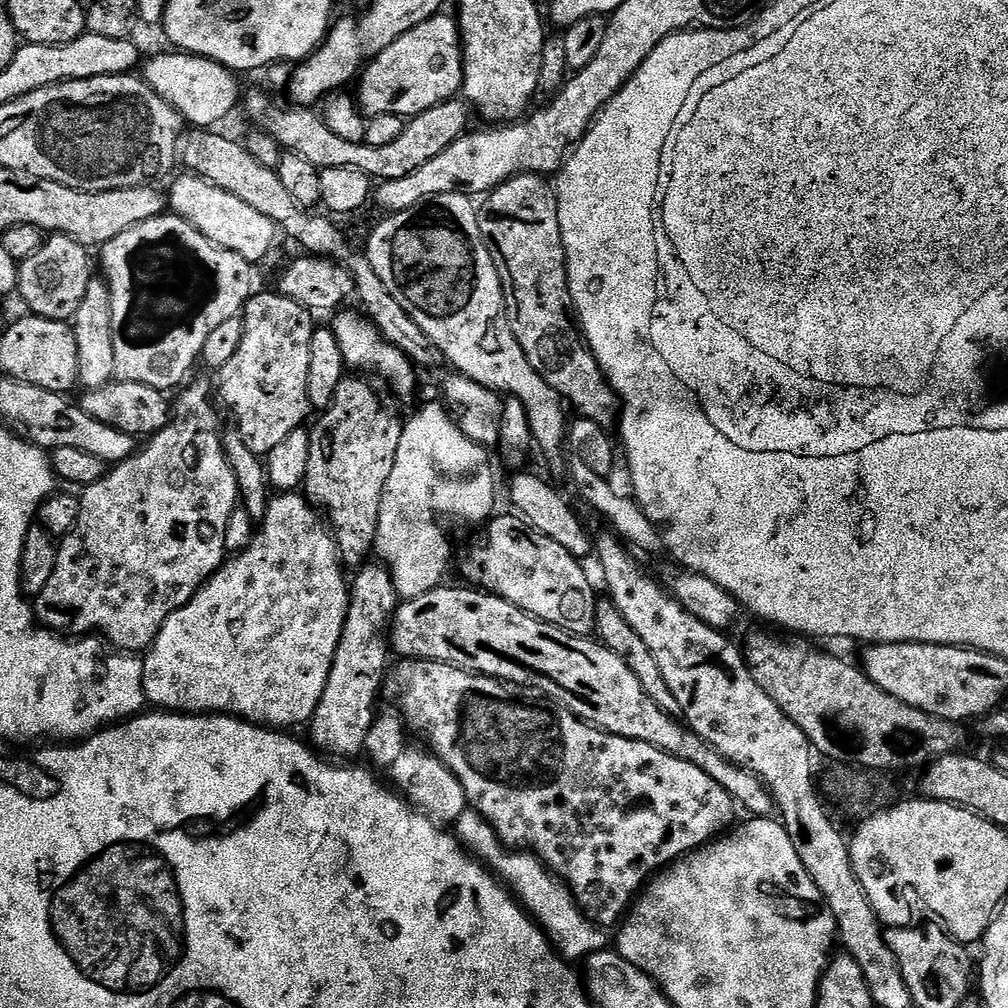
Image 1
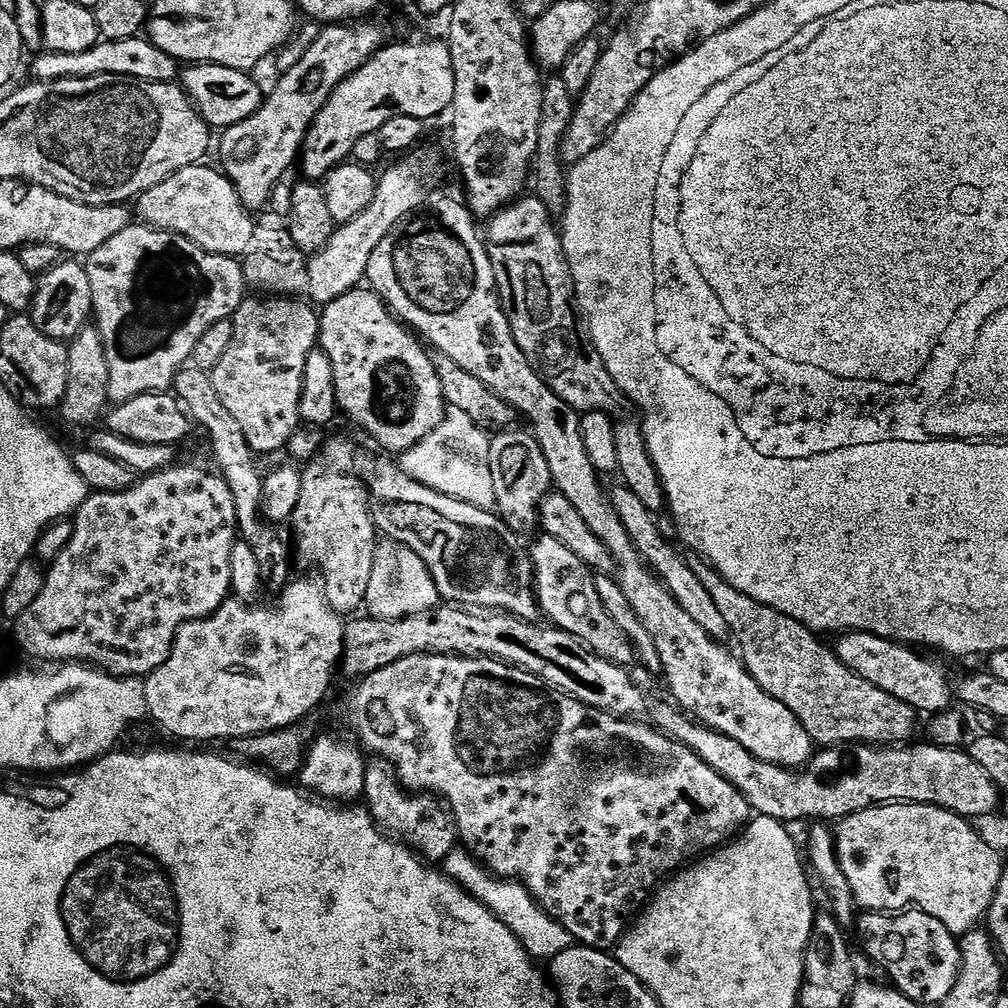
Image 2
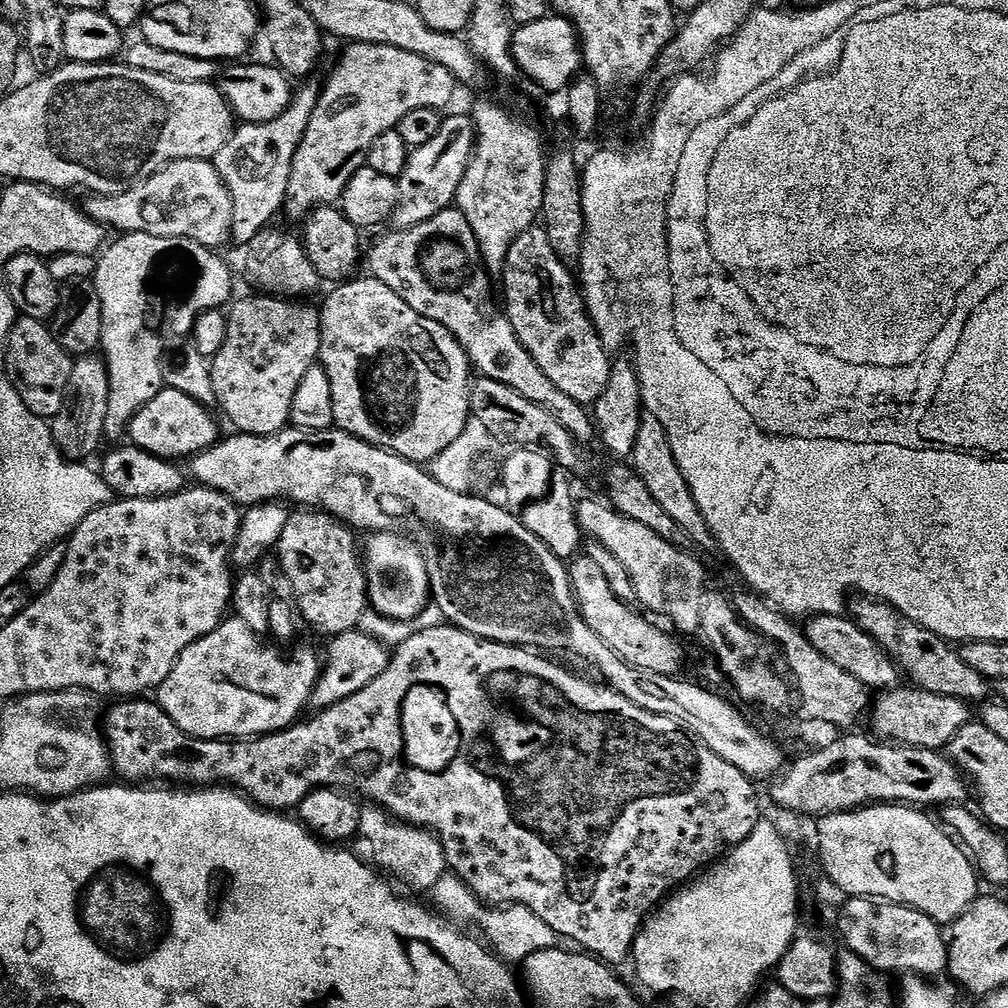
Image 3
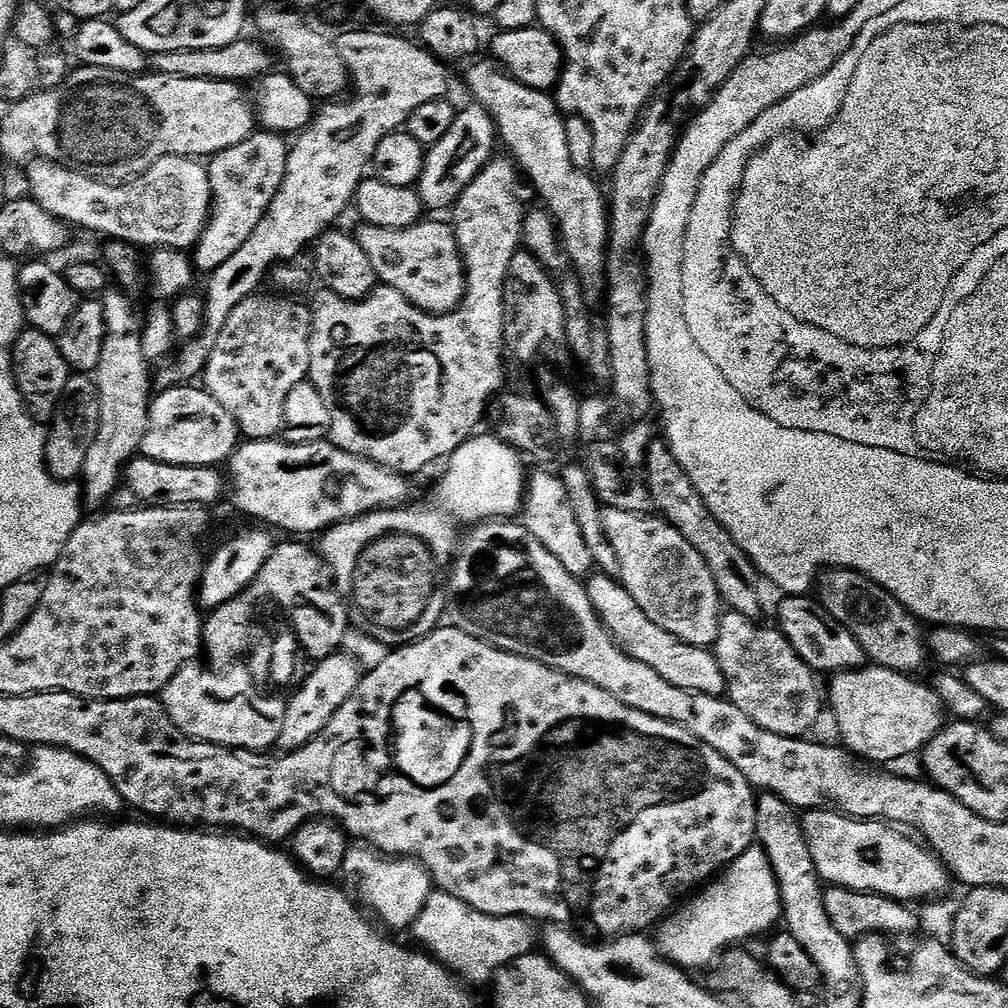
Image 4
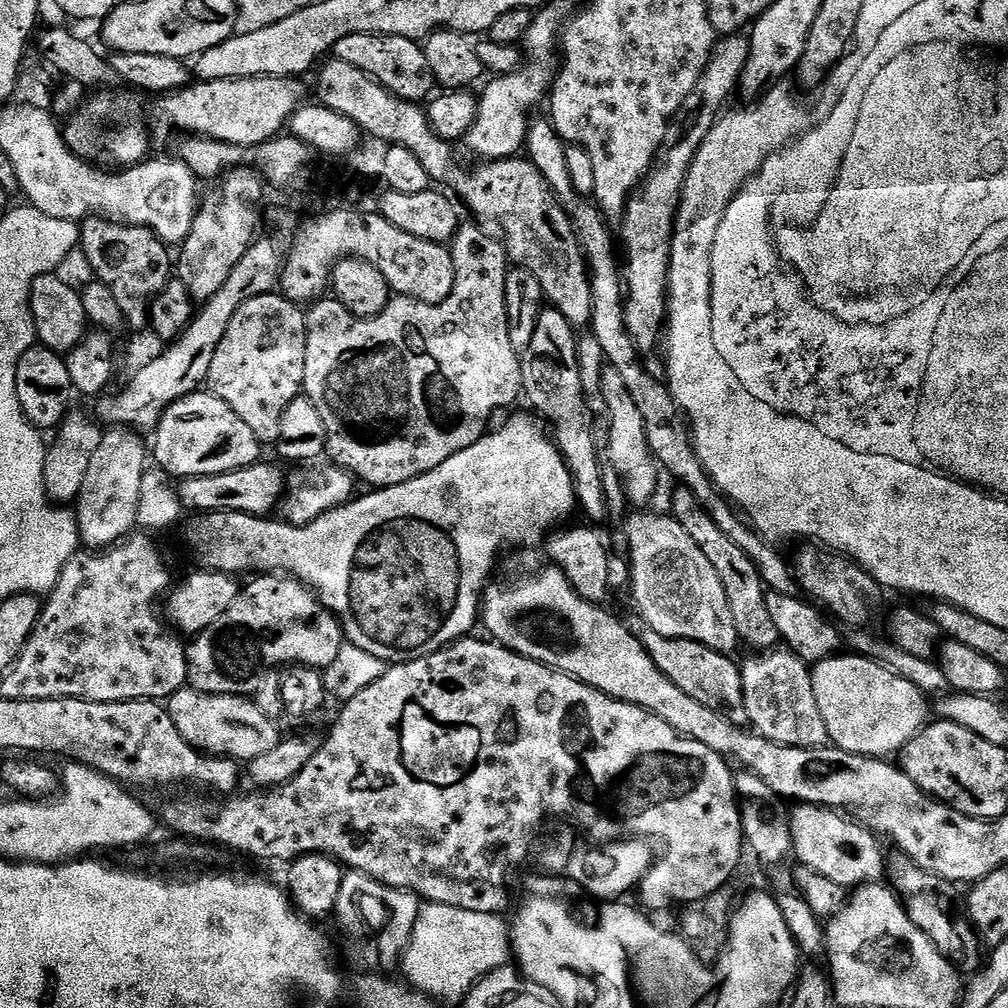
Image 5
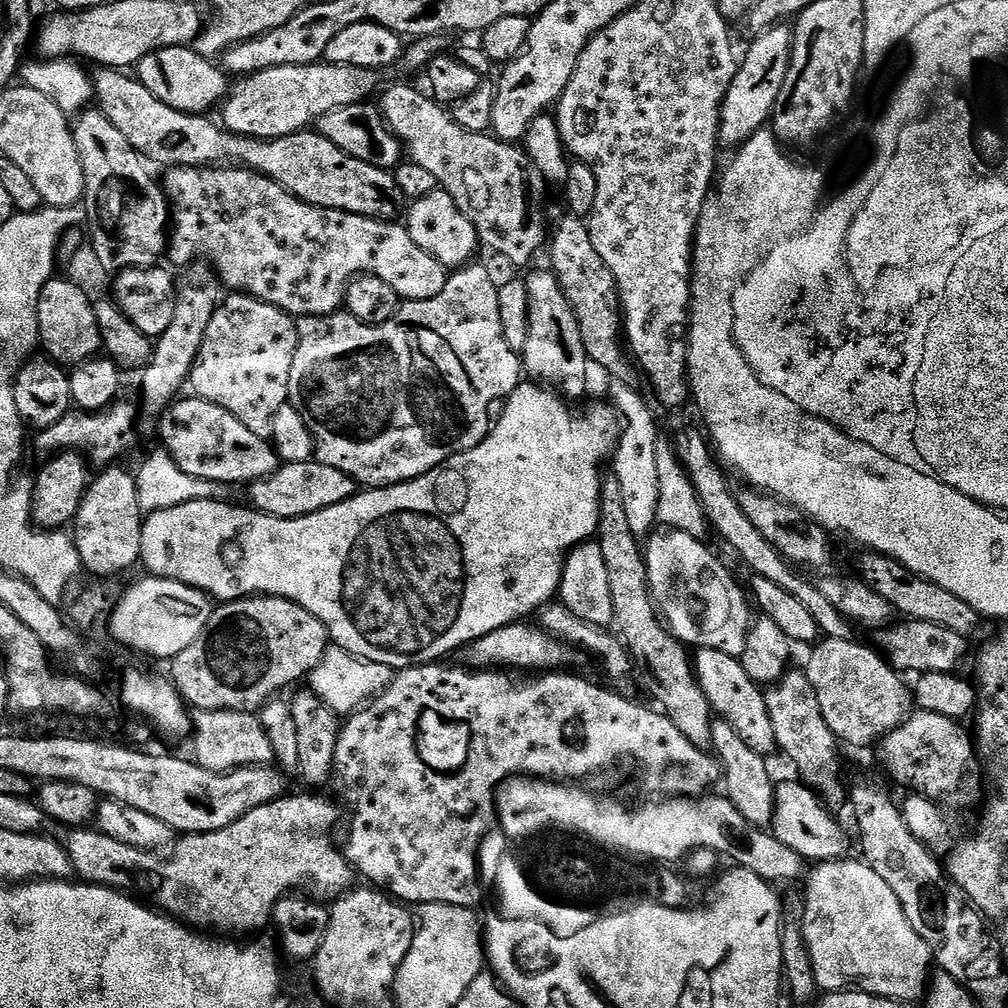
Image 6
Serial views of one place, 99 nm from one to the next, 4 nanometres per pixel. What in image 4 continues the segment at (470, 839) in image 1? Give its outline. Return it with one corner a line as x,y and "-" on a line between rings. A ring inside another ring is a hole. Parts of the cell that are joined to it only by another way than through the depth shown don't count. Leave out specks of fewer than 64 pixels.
436,890
425,902
414,931
425,944
423,947
445,968
461,977
473,976
480,980
533,951
532,928
528,924
531,923
527,919
518,916
487,916
463,904
453,893

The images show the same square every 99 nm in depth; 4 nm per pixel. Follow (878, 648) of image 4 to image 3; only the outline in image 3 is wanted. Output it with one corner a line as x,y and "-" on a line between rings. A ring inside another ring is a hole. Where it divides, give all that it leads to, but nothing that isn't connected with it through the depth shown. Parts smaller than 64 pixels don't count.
859,595
849,601
848,608
856,625
882,645
888,656
895,660
897,667
907,677
910,676
909,681
915,687
965,702
983,702
989,699
990,682
982,674
978,674
978,670
966,666
959,651
949,641
919,626
896,608
873,596

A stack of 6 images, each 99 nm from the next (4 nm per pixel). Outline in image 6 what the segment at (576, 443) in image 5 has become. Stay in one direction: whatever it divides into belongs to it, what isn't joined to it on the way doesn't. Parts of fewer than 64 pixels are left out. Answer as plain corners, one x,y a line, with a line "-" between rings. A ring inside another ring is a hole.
532,272
526,276
528,286
528,333
522,353
522,368
533,381
551,386
561,397
576,400
588,388
590,361
582,346
578,318
561,290
555,272

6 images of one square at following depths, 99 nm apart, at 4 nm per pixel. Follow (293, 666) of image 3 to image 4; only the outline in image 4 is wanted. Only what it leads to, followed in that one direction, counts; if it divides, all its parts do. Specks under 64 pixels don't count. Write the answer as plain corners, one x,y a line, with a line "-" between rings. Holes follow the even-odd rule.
200,662
190,663
178,670
164,687
162,703
174,726
191,740
200,740
204,744
245,748
251,752
275,749
278,734
282,734
285,701
262,692
264,690
247,667
228,666
223,670
207,667
203,668

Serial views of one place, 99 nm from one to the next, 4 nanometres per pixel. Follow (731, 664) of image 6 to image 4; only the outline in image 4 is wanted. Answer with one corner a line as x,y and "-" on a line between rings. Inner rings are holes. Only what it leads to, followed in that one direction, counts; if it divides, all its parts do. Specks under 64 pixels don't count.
593,575
587,581
586,587
594,610
600,615
600,621
604,623
604,629
628,655
658,670
658,674
662,674
662,678
666,678
670,686
687,692
700,692
703,696
725,695
726,681
716,661
715,651
682,642
674,634
650,622
642,606
638,606
638,602
634,602
634,598
626,591
619,579
611,575

